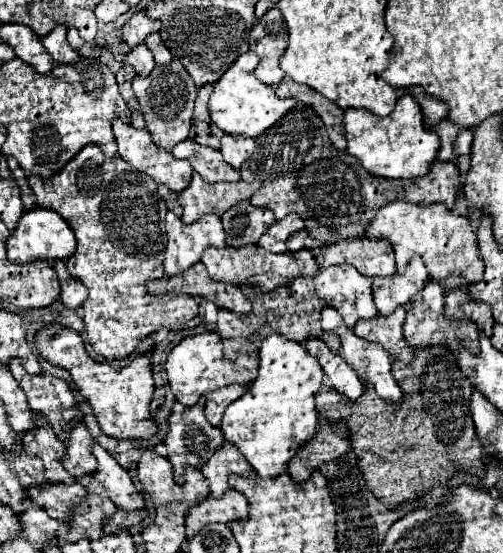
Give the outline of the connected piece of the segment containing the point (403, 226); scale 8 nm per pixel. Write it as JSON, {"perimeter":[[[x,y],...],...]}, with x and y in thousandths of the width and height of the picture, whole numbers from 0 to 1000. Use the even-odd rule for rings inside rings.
{"perimeter":[[[783,363],[751,378],[744,403],[736,403],[732,410],[732,425],[736,432],[775,436],[787,458],[787,479],[795,497],[807,490],[823,461],[839,465],[855,501],[875,512],[883,526],[934,519],[938,512],[950,512],[962,501],[962,472],[954,468],[938,403],[926,392],[911,392],[899,382],[887,382],[887,374],[871,367],[823,371],[807,363]]]}

